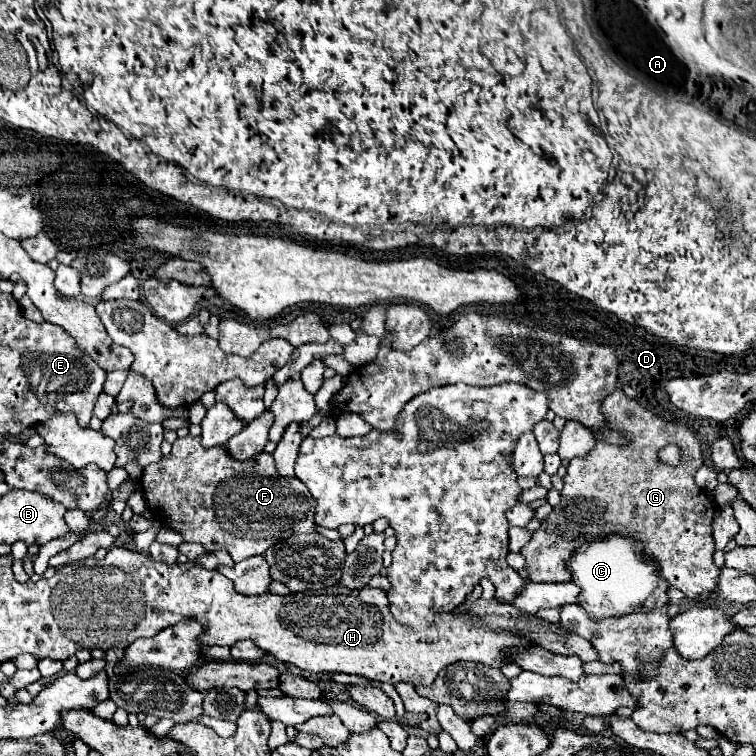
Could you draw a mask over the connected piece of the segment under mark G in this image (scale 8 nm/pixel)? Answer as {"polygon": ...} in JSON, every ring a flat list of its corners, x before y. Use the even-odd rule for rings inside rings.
{"polygon":[[621,390,607,396,603,402,603,412,607,416,607,424,623,432,631,444,629,446,613,446,603,440,603,436,595,434,595,450,591,450,585,458,573,458,567,466,567,474,563,476,563,490,561,490,561,504,553,508,553,512,543,520,541,528,533,532,529,544,521,548,525,558,525,570,531,582,569,582,571,574,565,562,571,558,571,552,587,542,605,538,609,534,623,534,633,536,643,542,645,554,659,560,661,576,669,582,669,586,681,590,691,602,705,602,709,604,709,596,717,590,717,578,721,568,713,564,713,532,711,522,715,514,715,502,709,498,705,490,701,490,693,476,703,466,701,446,695,434,679,424,665,422,663,418,645,410,637,400,627,398],[675,444,681,450,681,460,677,466,669,466,657,458,657,452,667,446]]}

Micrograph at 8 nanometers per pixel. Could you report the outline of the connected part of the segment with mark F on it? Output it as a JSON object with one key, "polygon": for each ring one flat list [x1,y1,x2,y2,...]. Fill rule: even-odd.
{"polygon":[[189,434,185,438,177,438,167,458,163,456,157,466,151,464,145,468,141,476,141,488,153,520,159,520,161,526,179,532,185,542,203,544,207,552,215,552,219,548,227,550,235,562,263,554,271,544,291,534,315,532,313,496,299,478,279,476,273,456,267,452,259,452,255,458,239,462,233,460,223,446,203,448,199,436]]}

